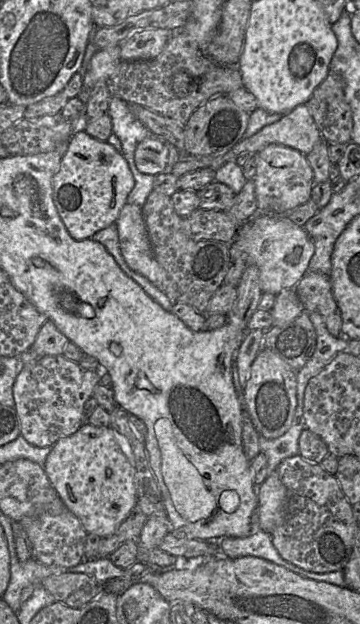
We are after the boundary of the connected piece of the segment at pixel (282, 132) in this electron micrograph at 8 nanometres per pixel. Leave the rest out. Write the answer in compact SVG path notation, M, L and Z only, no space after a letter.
M302 104L251 137L242 138L226 153L210 156L235 161L242 153L258 153L270 144L281 144L307 155L322 140L309 108Z

